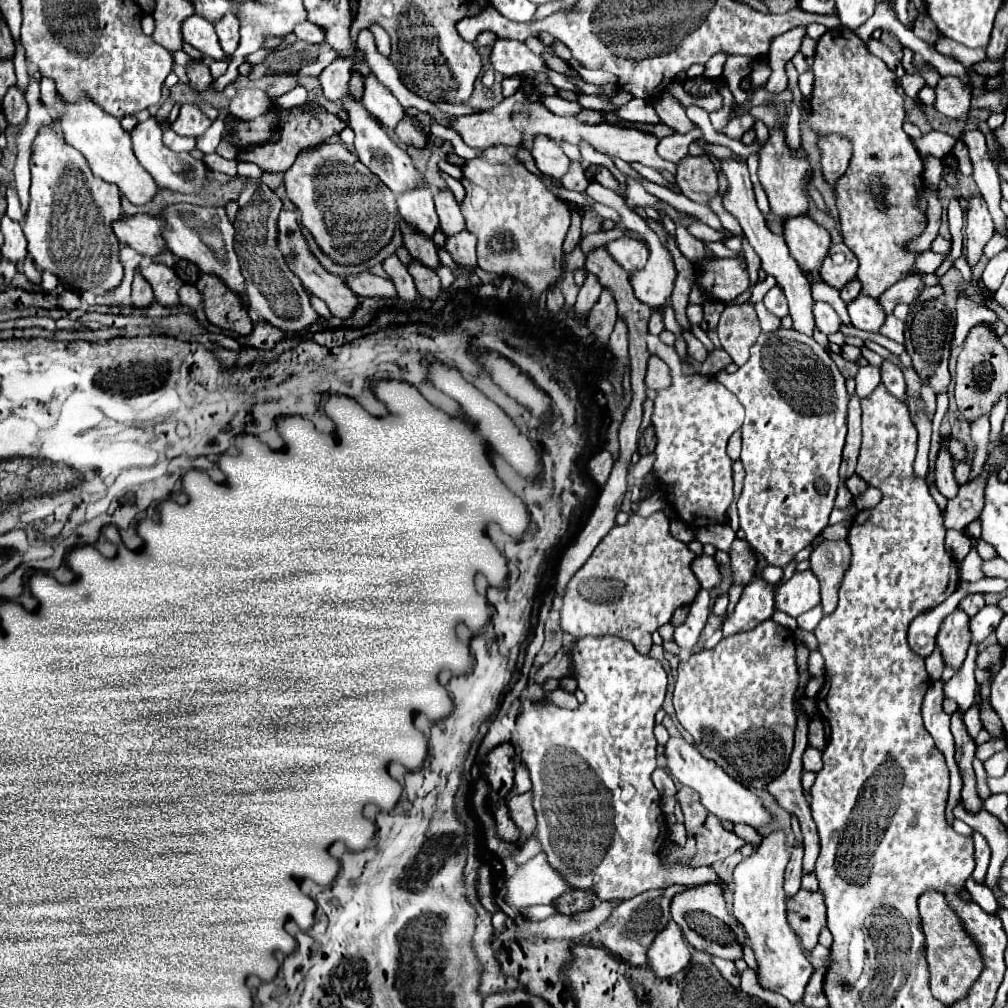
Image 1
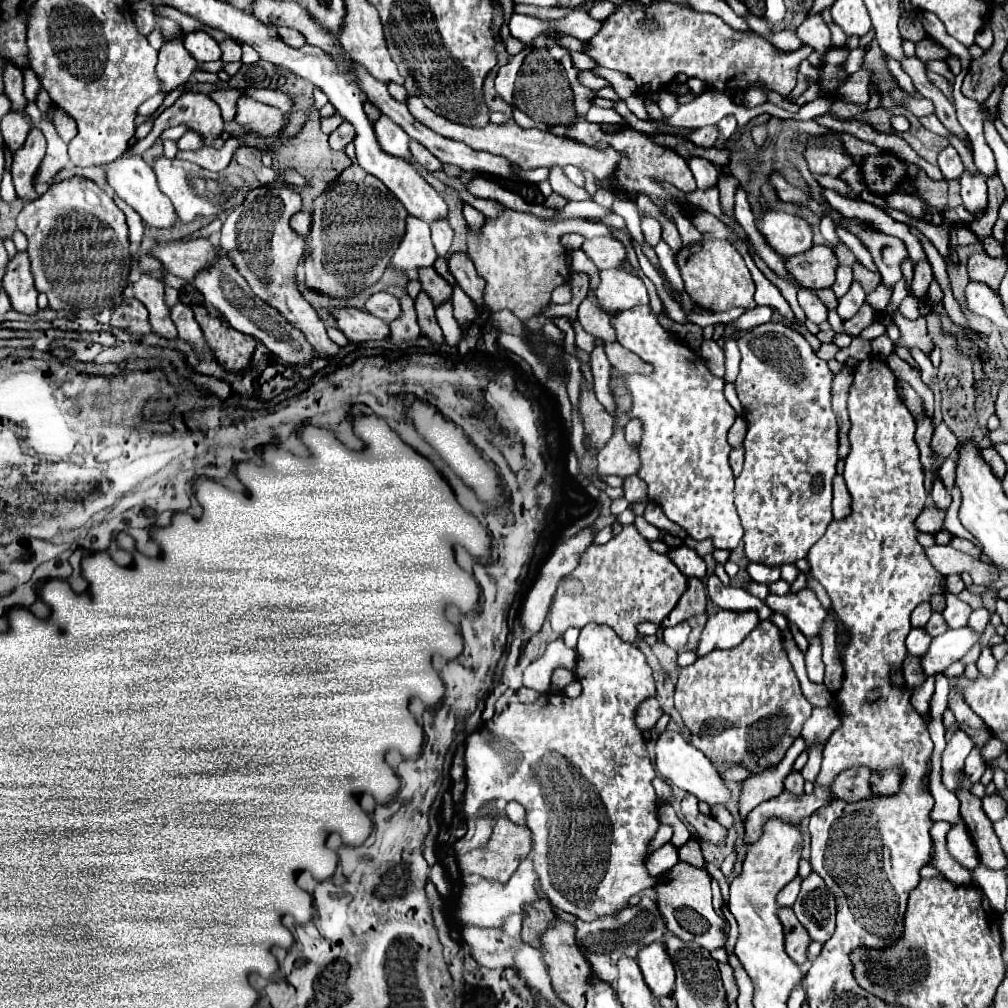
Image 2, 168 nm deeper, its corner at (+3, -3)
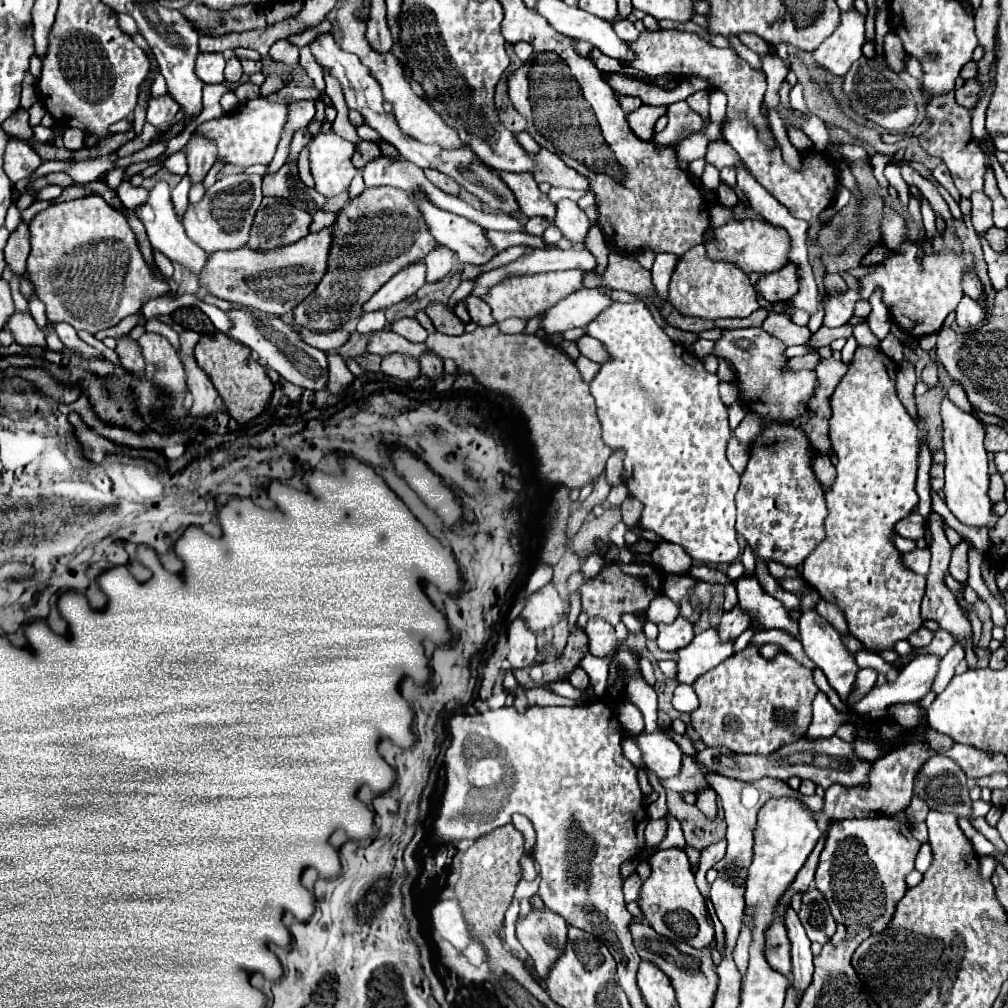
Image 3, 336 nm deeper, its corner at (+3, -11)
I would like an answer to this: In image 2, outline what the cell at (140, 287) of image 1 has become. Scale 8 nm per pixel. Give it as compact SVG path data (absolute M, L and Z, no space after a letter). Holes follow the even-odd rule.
M130 299L128 305L118 305L112 313L110 327L124 329L132 335L148 335L150 325L148 325L148 311L138 299Z

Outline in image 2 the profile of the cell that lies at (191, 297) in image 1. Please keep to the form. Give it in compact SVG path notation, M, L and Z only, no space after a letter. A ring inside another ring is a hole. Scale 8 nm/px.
M178 301L176 307L172 309L172 321L174 321L176 329L178 329L178 337L184 339L184 341L188 341L188 343L194 347L196 357L202 359L206 343L204 343L204 337L202 337L200 327L198 327L198 323L196 323L196 319L194 319L192 309L186 307L186 305L182 305L182 303Z

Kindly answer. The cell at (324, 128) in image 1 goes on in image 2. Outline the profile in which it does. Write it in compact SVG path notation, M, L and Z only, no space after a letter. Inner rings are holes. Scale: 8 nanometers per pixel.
M342 123L332 135L330 135L330 145L332 149L344 149L348 143L354 141L354 127L350 123Z

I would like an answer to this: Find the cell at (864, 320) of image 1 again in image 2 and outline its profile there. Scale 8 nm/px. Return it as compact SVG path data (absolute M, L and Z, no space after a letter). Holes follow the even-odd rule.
M854 279L852 285L850 285L850 289L848 289L848 293L846 293L844 297L838 299L838 307L836 307L838 315L840 315L842 319L850 319L850 317L854 317L854 315L858 313L858 309L862 307L864 297L866 297L866 293L864 293L862 285Z

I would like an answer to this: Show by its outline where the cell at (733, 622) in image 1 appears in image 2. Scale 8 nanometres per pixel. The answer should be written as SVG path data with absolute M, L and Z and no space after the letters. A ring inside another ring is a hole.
M720 609L710 615L700 641L696 645L696 655L704 657L714 649L730 649L744 641L744 637L758 625L756 613L730 613Z

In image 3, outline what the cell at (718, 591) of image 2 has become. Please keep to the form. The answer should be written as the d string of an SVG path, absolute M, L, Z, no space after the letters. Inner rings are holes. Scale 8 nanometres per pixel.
M736 605L734 609L730 609L722 615L722 621L718 625L720 637L722 639L736 639L742 631L746 631L750 627L750 623L752 623L752 617L740 605Z

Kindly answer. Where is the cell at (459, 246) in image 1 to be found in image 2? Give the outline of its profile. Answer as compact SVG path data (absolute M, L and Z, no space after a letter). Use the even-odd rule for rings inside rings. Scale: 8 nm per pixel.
M456 253L448 261L450 273L454 275L456 283L462 287L462 291L474 301L476 307L484 305L484 279L476 273L474 263L464 253Z

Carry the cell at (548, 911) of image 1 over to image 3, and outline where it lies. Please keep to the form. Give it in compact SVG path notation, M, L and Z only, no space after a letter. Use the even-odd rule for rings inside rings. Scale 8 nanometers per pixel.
M474 939L462 953L464 953L464 957L470 959L472 965L482 965L488 959L488 951L486 951L486 947L478 939Z

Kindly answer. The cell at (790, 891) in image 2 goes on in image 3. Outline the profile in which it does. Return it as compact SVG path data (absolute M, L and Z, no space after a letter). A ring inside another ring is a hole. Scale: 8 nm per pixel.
M788 905L786 911L784 911L784 925L788 929L788 937L790 937L790 943L792 943L792 965L794 965L794 971L792 971L792 987L796 991L796 997L800 999L802 993L808 989L810 981L812 981L812 973L814 973L814 967L812 967L812 951L810 951L810 939L796 915L796 911Z

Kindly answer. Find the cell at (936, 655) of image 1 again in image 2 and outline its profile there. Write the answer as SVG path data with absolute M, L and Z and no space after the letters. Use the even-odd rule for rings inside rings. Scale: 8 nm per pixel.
M928 677L920 687L914 687L912 689L912 697L910 697L910 703L912 707L922 715L926 717L930 713L930 697L934 695L934 677Z

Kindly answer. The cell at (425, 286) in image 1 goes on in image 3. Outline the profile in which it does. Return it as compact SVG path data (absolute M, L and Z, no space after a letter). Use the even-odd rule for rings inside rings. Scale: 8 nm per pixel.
M424 353L420 357L420 367L422 367L424 375L428 375L430 379L438 379L444 371L444 361L436 353Z

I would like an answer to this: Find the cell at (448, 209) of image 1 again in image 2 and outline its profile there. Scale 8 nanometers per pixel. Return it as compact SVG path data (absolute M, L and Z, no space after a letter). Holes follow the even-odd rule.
M444 219L430 223L430 227L432 227L432 241L434 241L436 255L438 255L438 257L444 257L444 255L450 251L454 231L452 231L452 227L448 225L448 221L444 221Z

